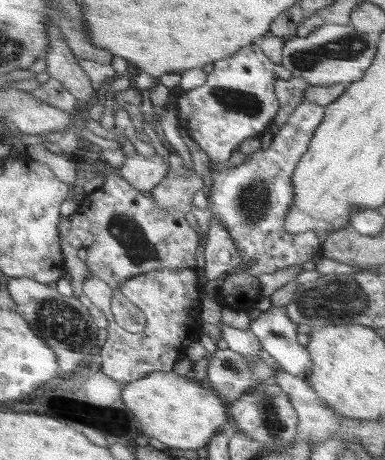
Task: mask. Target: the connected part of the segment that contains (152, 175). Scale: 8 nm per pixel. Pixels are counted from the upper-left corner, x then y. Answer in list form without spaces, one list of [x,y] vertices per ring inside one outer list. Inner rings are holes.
[[[127,155],[124,166],[118,171],[132,186],[146,193],[152,192],[166,180],[170,166],[162,156]]]

